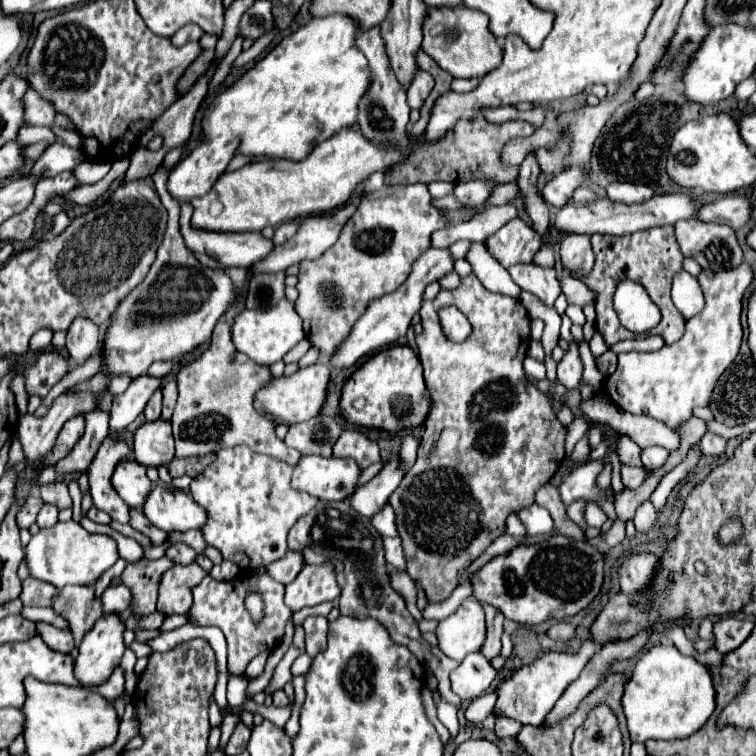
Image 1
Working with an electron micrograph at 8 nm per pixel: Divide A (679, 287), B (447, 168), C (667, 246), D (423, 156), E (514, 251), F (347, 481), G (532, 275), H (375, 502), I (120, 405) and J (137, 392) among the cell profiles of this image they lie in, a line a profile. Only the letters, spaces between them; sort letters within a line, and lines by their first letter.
A
B D
C
E
F
G
H
I J

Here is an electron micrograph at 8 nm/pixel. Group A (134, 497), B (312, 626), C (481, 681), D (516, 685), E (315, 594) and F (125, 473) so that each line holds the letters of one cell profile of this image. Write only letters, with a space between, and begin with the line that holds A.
A F
B
C
D
E

